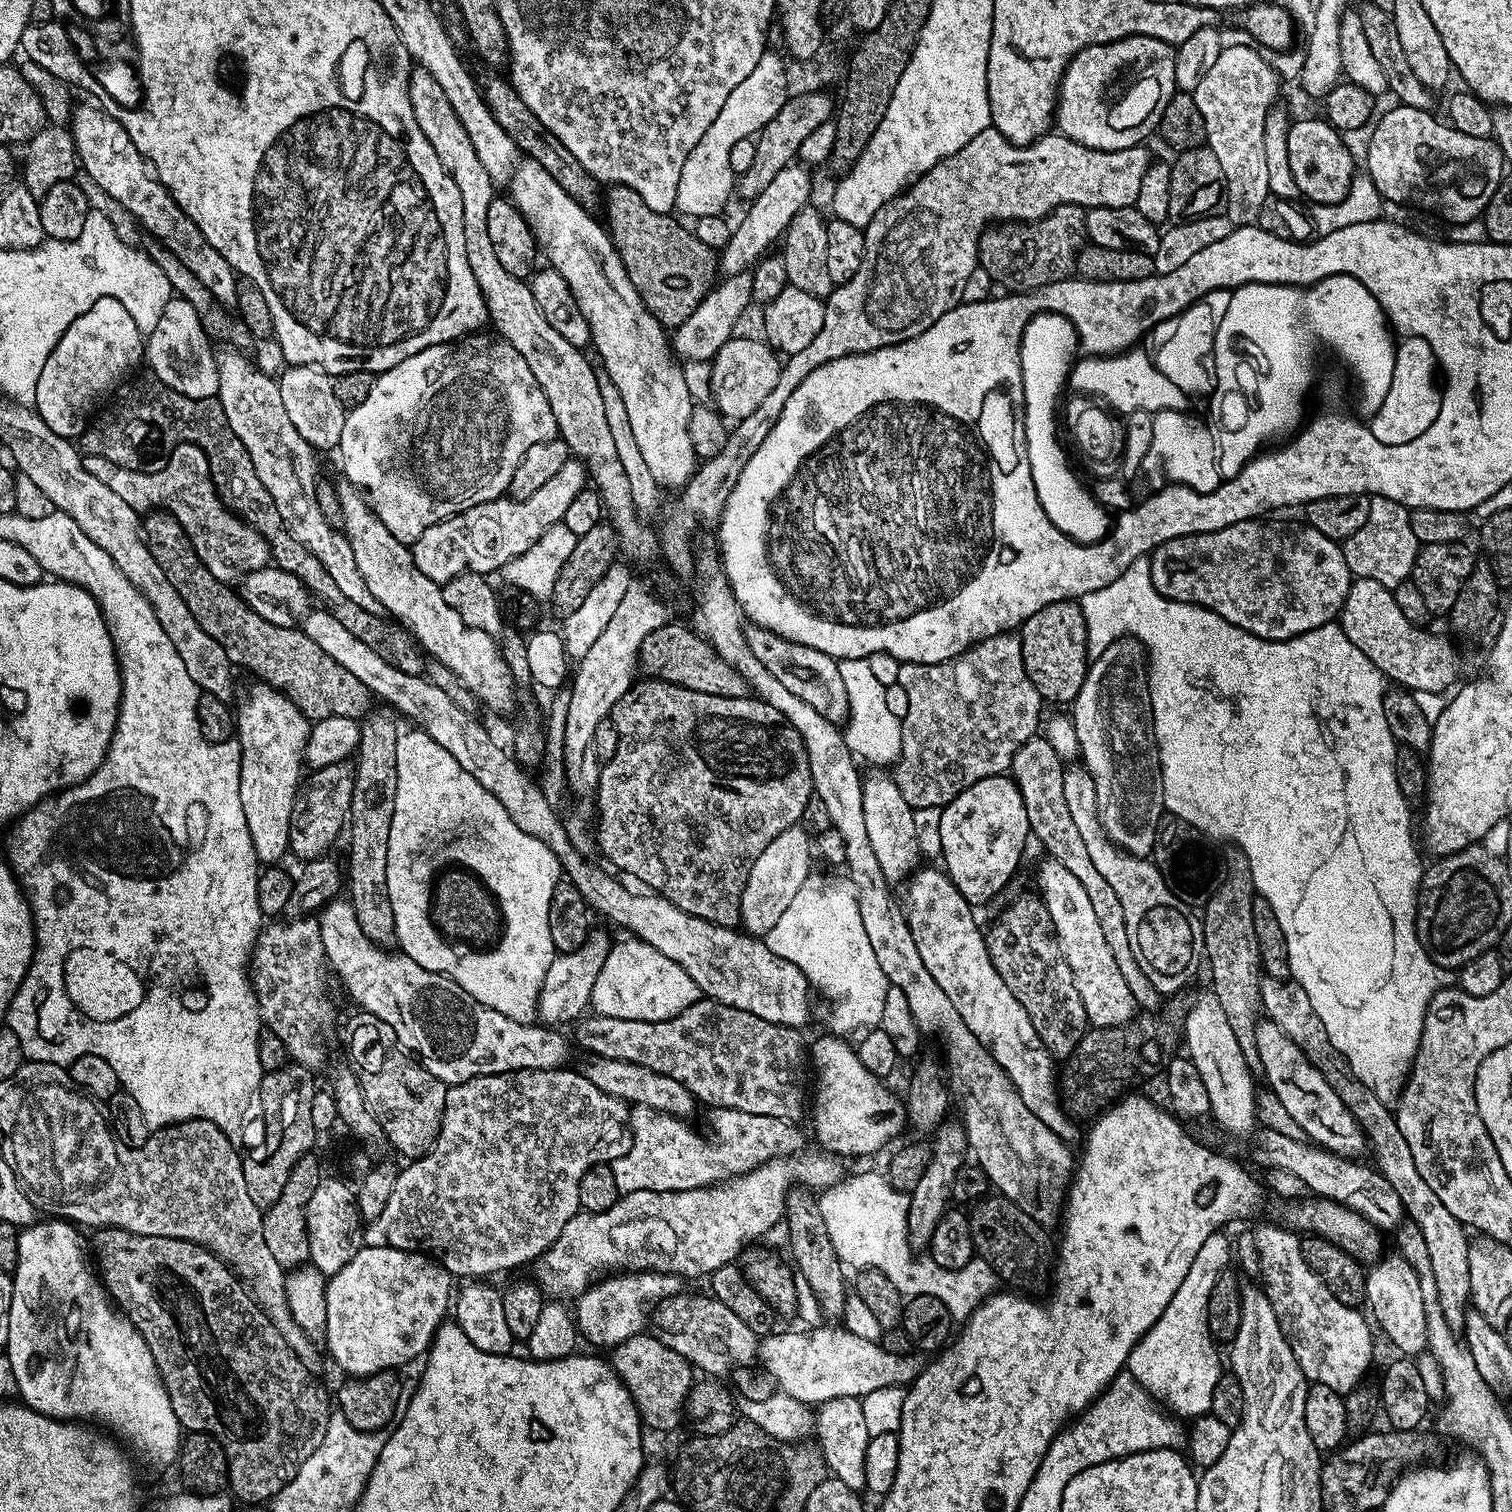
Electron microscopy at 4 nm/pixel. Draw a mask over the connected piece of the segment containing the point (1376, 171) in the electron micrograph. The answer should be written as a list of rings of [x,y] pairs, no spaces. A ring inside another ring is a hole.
[[[1401,104],[1394,106],[1375,124],[1366,148],[1366,174],[1374,182],[1381,196],[1390,204],[1420,202],[1422,207],[1440,214],[1454,226],[1479,219],[1506,172],[1506,161],[1501,156],[1495,139],[1470,138],[1456,129],[1448,130],[1443,121],[1440,123],[1428,120],[1432,118],[1426,117],[1425,112],[1418,110],[1417,107],[1406,107]]]

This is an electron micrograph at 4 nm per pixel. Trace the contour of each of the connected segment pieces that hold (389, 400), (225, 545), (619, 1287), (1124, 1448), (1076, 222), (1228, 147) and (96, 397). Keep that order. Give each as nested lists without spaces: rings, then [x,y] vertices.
[[[484,335],[462,336],[449,344],[435,344],[426,350],[418,350],[418,354],[410,354],[410,358],[398,362],[398,366],[390,366],[390,370],[379,373],[373,379],[370,395],[366,397],[366,402],[362,402],[362,406],[347,409],[338,449],[340,464],[348,475],[345,476],[347,483],[360,489],[364,499],[368,501],[368,507],[375,512],[382,526],[386,526],[386,530],[390,530],[390,534],[394,534],[394,538],[404,544],[411,545],[422,534],[422,530],[434,526],[439,520],[465,512],[470,506],[501,499],[511,489],[514,470],[518,470],[522,454],[526,454],[526,450],[530,450],[530,446],[538,442],[557,439],[554,410],[550,410],[550,402],[546,402],[546,394],[542,394],[542,386],[538,386],[534,374],[530,374],[526,358],[522,358],[522,354],[518,354],[518,350],[514,350],[514,346],[507,344],[499,335]]]
[[[182,443],[169,454],[165,468],[157,473],[138,473],[123,469],[104,457],[83,457],[84,469],[94,474],[98,482],[103,482],[126,502],[138,514],[149,510],[163,510],[179,522],[182,530],[188,535],[189,542],[194,546],[198,558],[222,583],[231,585],[239,582],[254,570],[269,567],[273,559],[270,546],[258,530],[254,530],[228,508],[220,500],[215,484],[211,480],[210,466],[206,454],[196,445]]]
[[[624,1270],[619,1274],[608,1274],[600,1279],[575,1297],[574,1319],[579,1335],[583,1339],[585,1336],[592,1344],[612,1344],[612,1346],[619,1346],[632,1336],[641,1335],[647,1329],[644,1327],[648,1324],[648,1311],[659,1300],[672,1295],[675,1297],[681,1291],[679,1288],[682,1284],[681,1277],[675,1274],[651,1270]]]
[[[1127,1370],[1112,1380],[1102,1396],[1077,1415],[1073,1421],[1082,1432],[1080,1452],[1088,1452],[1088,1468],[1107,1460],[1124,1459],[1127,1455],[1150,1449],[1173,1447],[1184,1440],[1179,1426],[1151,1406],[1152,1397]]]
[[[1063,204],[1040,220],[1000,222],[989,227],[980,238],[979,267],[989,275],[991,282],[1002,283],[1008,288],[1009,293],[1032,292],[1038,286],[1069,279],[1076,271],[1077,251],[1086,243],[1084,213],[1085,209],[1079,204]]]
[[[1246,46],[1221,48],[1218,62],[1210,66],[1206,78],[1198,82],[1194,93],[1198,110],[1202,110],[1206,122],[1207,147],[1224,167],[1226,215],[1234,226],[1255,225],[1262,202],[1266,202],[1270,194],[1263,127],[1269,109],[1277,103],[1281,77],[1272,67],[1269,57],[1264,57],[1263,51],[1256,51],[1255,47]]]
[[[98,298],[86,314],[74,318],[39,375],[35,409],[54,434],[79,438],[104,395],[119,389],[127,372],[146,356],[146,340],[134,326],[130,310],[118,298]]]

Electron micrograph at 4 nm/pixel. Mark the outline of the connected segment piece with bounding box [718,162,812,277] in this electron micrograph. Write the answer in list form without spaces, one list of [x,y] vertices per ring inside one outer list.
[[[793,162],[779,170],[769,186],[762,190],[748,205],[740,225],[732,228],[732,236],[718,256],[718,268],[725,277],[745,272],[769,251],[772,243],[779,241],[790,222],[809,203],[812,196],[812,176],[803,163]]]

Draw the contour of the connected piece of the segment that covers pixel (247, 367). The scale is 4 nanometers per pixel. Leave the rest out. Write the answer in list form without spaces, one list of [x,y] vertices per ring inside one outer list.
[[[224,346],[221,349],[216,352],[216,365],[220,383],[218,397],[222,408],[226,412],[231,430],[238,434],[238,438],[246,446],[246,451],[250,454],[251,461],[254,462],[254,469],[257,470],[257,476],[262,480],[262,485],[266,486],[271,497],[274,498],[274,502],[277,503],[278,511],[282,514],[290,534],[298,542],[302,542],[302,546],[306,546],[306,550],[310,550],[310,554],[314,554],[314,558],[318,558],[318,562],[322,562],[324,571],[330,578],[334,578],[334,586],[338,586],[338,590],[342,590],[342,594],[346,594],[346,598],[350,598],[350,602],[358,602],[358,606],[362,606],[362,610],[367,612],[379,613],[381,611],[380,603],[376,601],[374,594],[370,594],[370,590],[358,570],[358,562],[354,560],[354,550],[350,548],[347,536],[340,530],[332,533],[332,528],[328,525],[328,520],[324,517],[319,502],[316,501],[317,453],[304,441],[302,434],[298,434],[298,430],[294,430],[294,422],[290,422],[290,418],[286,415],[286,406],[282,406],[279,383],[273,377],[271,380],[266,373],[259,372],[244,357],[247,355],[241,349],[231,346]]]

